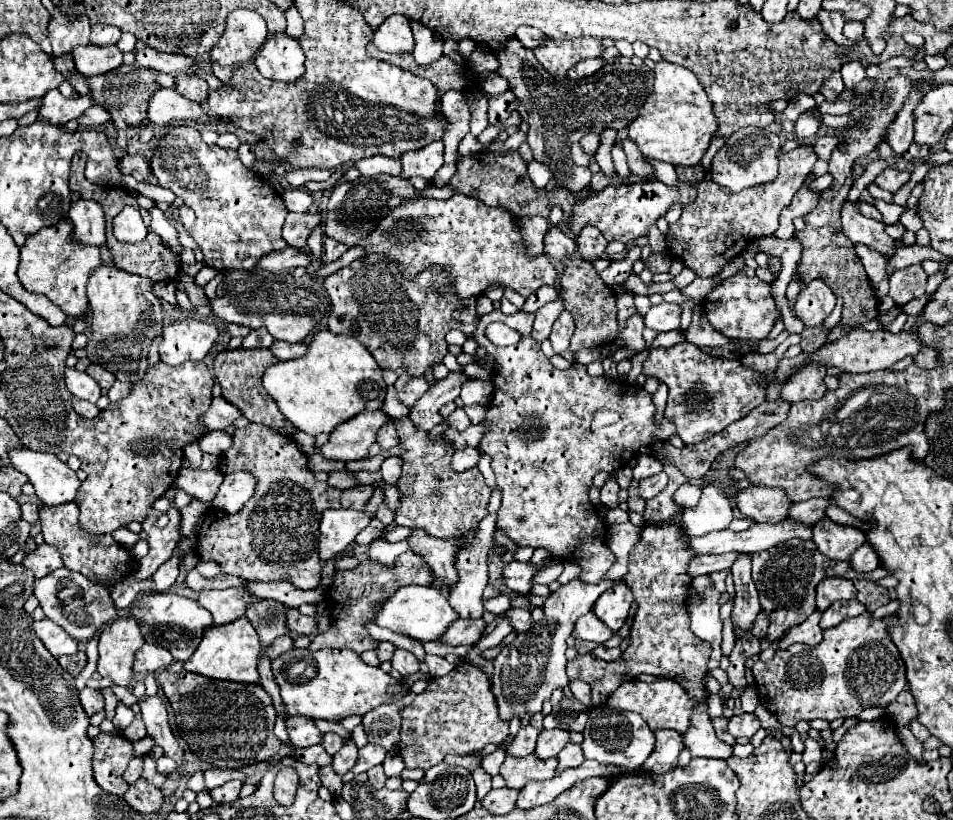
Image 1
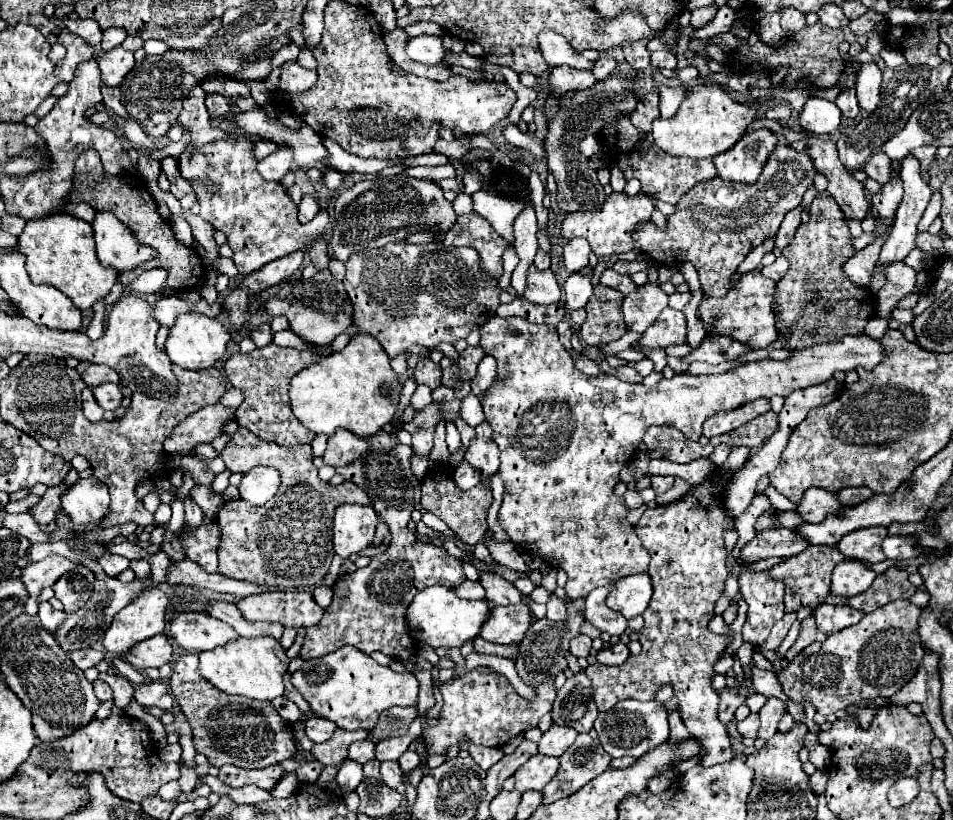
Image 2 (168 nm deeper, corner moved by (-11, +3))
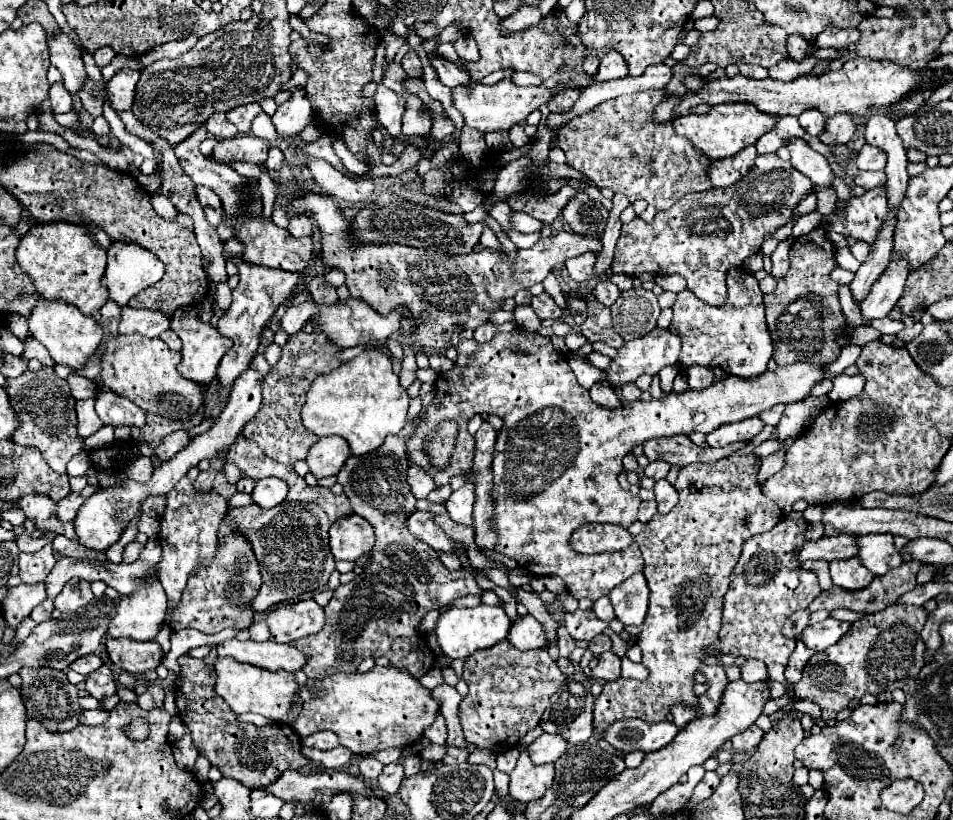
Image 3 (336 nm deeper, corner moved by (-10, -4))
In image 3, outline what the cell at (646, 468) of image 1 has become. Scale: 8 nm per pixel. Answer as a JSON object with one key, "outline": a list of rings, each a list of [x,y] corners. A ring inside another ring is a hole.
{"outline":[[[652,461],[644,469],[644,475],[650,477],[650,479],[654,479],[654,481],[660,481],[660,479],[664,479],[668,475],[668,471],[670,471],[670,465],[668,463],[664,463],[664,461]]]}

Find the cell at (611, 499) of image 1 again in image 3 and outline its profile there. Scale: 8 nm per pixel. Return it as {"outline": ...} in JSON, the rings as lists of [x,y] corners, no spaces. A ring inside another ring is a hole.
{"outline":[[[642,501],[642,503],[640,503],[640,509],[638,509],[638,519],[640,519],[642,523],[646,523],[646,521],[650,521],[654,515],[656,515],[656,503],[654,503],[654,501]]]}

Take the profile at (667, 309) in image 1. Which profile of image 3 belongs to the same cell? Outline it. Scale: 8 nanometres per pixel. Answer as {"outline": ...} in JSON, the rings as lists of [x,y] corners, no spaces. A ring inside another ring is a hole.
{"outline":[[[652,329],[650,333],[646,333],[644,337],[640,339],[632,339],[628,341],[620,351],[618,351],[618,357],[612,361],[612,365],[608,367],[606,371],[606,381],[610,385],[618,385],[622,387],[624,383],[630,383],[630,381],[636,381],[642,373],[646,375],[656,375],[662,367],[666,365],[676,365],[678,363],[678,355],[680,355],[680,349],[682,349],[682,341],[676,333],[672,333],[670,329]]]}

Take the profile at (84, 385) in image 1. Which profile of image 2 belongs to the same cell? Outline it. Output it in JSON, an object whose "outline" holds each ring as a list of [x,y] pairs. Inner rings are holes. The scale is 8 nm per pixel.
{"outline":[[[103,384],[93,388],[95,400],[103,410],[117,410],[123,402],[123,392],[119,384]]]}

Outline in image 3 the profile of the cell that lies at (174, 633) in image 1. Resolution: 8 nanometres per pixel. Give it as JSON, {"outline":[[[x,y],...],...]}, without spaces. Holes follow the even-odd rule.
{"outline":[[[226,639],[218,645],[218,655],[220,657],[234,657],[240,663],[250,663],[250,665],[260,665],[264,669],[286,669],[286,671],[300,671],[304,665],[304,655],[290,645],[280,645],[272,641],[256,643],[252,639],[248,641],[238,641],[238,639]]]}

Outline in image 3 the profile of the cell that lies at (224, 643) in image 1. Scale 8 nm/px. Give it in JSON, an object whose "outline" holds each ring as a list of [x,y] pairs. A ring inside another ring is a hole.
{"outline":[[[216,657],[214,673],[216,673],[214,691],[216,691],[216,695],[220,695],[224,699],[224,703],[234,713],[260,713],[274,721],[286,723],[292,695],[298,691],[298,685],[296,685],[292,673],[286,673],[284,669],[268,671],[264,667],[240,663],[232,657]]]}

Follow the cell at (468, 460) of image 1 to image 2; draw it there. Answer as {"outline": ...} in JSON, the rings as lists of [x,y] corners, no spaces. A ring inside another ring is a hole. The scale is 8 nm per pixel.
{"outline":[[[461,462],[461,464],[457,466],[457,470],[453,472],[453,480],[455,480],[455,484],[457,484],[459,490],[471,490],[473,486],[479,484],[481,478],[479,478],[477,470],[473,470],[473,466]]]}

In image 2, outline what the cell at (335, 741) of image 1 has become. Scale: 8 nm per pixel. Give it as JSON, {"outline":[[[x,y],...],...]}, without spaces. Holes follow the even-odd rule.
{"outline":[[[359,740],[359,742],[353,742],[349,746],[349,758],[359,762],[359,764],[365,764],[369,760],[375,760],[375,744],[371,740]]]}

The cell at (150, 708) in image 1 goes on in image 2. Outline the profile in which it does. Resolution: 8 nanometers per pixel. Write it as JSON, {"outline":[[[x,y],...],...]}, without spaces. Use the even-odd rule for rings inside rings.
{"outline":[[[147,682],[135,688],[135,700],[143,706],[157,706],[163,710],[173,710],[173,696],[169,694],[167,686],[163,682]]]}

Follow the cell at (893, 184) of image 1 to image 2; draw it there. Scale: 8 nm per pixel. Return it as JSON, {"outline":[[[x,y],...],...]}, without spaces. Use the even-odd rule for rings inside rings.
{"outline":[[[877,152],[877,154],[873,154],[873,156],[867,160],[863,172],[865,172],[871,180],[877,180],[879,184],[885,184],[885,182],[889,182],[889,178],[891,178],[891,160],[889,160],[883,152]]]}

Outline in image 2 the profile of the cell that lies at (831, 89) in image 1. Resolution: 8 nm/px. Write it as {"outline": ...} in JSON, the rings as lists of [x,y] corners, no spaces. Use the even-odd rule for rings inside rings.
{"outline":[[[845,90],[845,92],[841,92],[839,96],[837,96],[837,100],[835,100],[835,104],[839,106],[839,110],[841,110],[841,114],[845,116],[845,118],[857,118],[859,116],[859,104],[857,104],[857,98],[855,98],[855,90]]]}

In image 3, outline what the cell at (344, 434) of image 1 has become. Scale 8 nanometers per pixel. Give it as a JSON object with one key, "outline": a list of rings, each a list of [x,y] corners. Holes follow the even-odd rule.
{"outline":[[[322,437],[308,451],[308,467],[316,479],[336,475],[350,457],[350,447],[342,437]]]}

